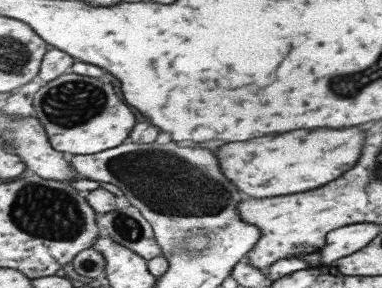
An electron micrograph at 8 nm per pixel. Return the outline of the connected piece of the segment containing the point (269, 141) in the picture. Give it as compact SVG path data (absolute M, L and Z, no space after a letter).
M363 127L313 129L249 139L247 143L225 143L217 151L223 175L237 183L239 191L249 198L275 198L314 190L338 178L355 165L363 140Z

